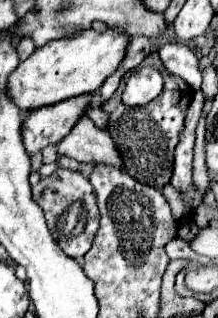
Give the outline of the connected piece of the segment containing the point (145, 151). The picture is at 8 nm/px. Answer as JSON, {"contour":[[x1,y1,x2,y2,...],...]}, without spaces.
{"contour":[[157,52,151,53,140,66,151,66,164,75,164,89,162,93,142,107,126,107,121,101,121,95,114,93,114,97,102,105,102,109,110,115,108,133,112,135,118,151,124,159,124,169,130,177,134,177,140,183,152,185,162,189,162,185,170,183,172,177,172,161,174,161,174,147,178,143,178,135,184,127,184,117,188,111,188,105,192,101,194,91,186,81,170,75,164,71,163,64]]}

